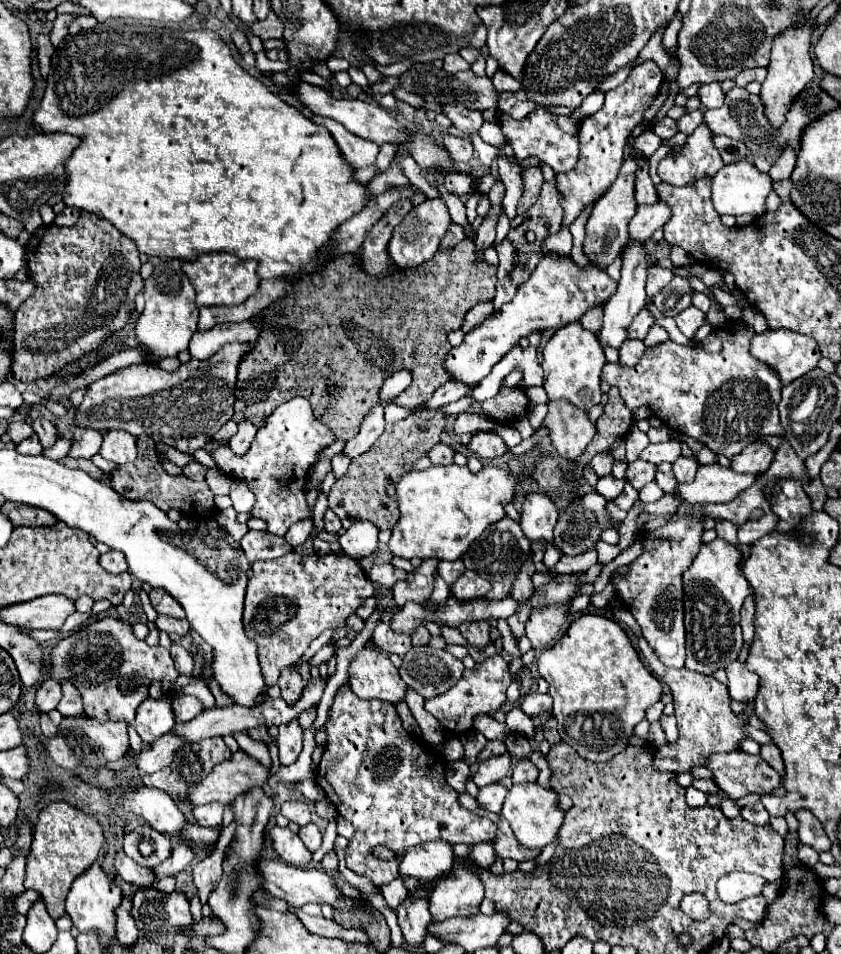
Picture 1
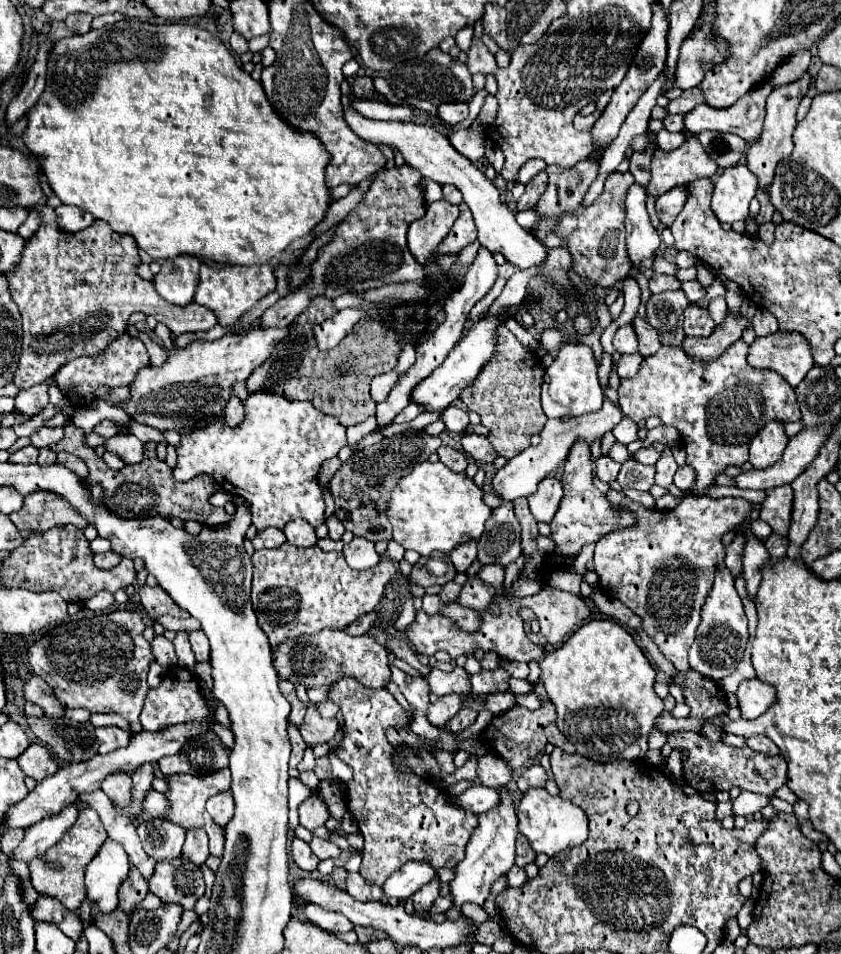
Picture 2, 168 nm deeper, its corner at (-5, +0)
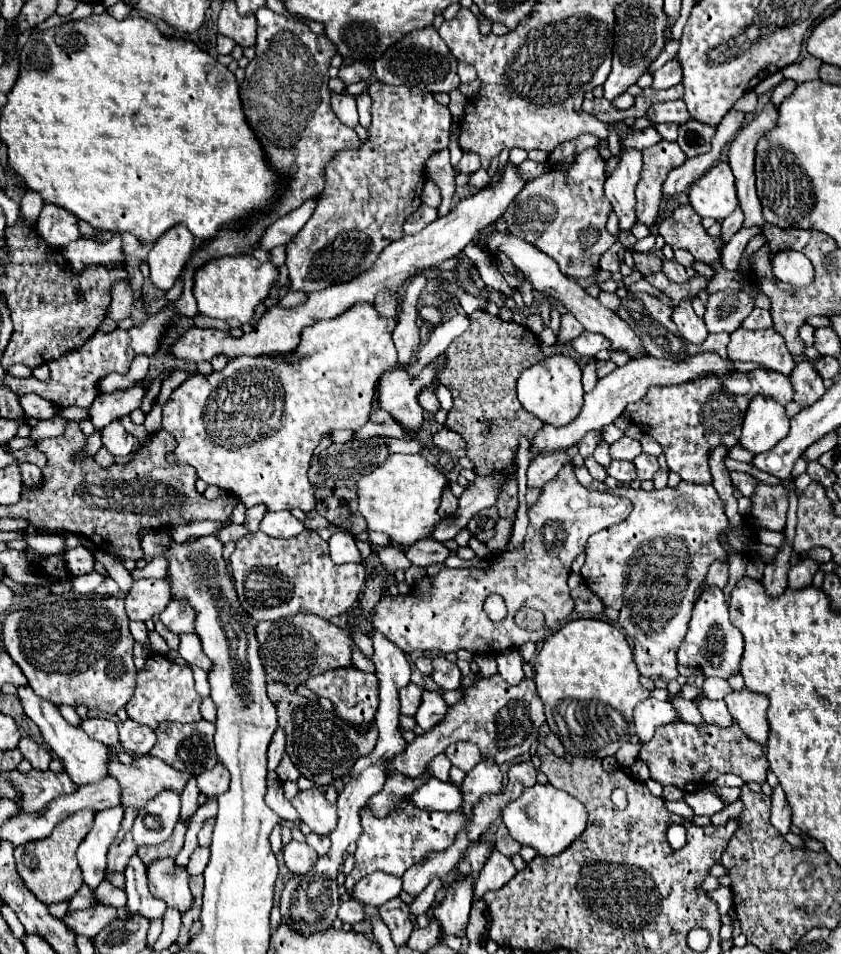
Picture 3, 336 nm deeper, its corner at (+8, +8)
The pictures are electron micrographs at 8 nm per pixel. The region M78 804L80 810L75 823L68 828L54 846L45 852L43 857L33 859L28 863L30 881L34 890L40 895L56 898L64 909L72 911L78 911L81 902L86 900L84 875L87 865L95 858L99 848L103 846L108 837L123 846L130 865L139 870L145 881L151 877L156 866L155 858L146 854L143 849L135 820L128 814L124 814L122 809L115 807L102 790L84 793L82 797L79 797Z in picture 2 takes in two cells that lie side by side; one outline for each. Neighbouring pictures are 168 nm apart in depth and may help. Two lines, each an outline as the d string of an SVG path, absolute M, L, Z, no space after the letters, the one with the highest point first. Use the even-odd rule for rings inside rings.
M102 790L84 793L79 797L78 804L80 807L90 807L99 814L108 837L123 846L130 865L135 866L145 881L148 881L156 866L156 860L145 853L135 820L124 814L122 809L115 807Z
M80 807L75 823L61 839L51 846L43 857L28 863L34 890L40 895L56 898L66 910L78 911L81 902L86 900L84 875L87 865L95 858L107 838L108 834L99 814L90 807Z

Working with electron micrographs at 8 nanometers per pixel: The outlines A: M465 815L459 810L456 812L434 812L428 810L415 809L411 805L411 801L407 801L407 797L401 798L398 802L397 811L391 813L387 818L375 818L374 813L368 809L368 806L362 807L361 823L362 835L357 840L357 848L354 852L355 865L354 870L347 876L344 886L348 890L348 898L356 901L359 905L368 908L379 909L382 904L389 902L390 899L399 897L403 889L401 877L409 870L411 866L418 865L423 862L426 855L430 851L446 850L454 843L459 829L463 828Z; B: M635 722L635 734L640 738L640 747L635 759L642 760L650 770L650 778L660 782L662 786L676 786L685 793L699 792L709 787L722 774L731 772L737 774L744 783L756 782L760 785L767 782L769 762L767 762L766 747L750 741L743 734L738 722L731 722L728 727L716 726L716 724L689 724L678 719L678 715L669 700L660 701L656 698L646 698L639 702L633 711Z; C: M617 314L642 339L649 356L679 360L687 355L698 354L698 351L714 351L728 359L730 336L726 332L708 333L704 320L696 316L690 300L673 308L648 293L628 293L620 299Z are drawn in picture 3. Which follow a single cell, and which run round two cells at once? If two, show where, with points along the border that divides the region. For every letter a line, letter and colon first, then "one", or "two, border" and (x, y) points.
A: two, border (400, 878), (385, 872), (369, 873), (362, 877), (349, 892)
B: two, border (678, 720), (660, 725), (649, 739), (640, 743)
C: two, border (673, 308), (671, 320), (678, 332), (688, 341), (700, 344), (709, 333)

